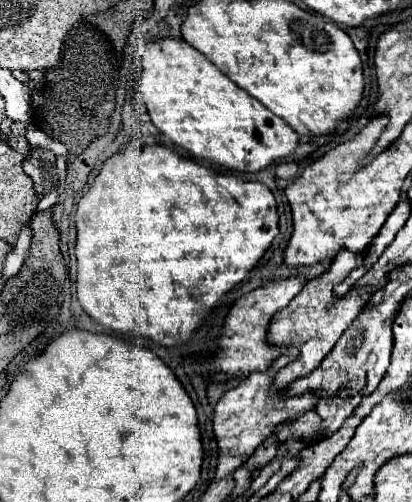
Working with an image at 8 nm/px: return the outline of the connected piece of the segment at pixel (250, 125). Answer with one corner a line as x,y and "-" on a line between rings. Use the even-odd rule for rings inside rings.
162,38
148,42
142,56
138,94
148,108
152,124
170,142
190,156
208,160
224,170
256,174
298,148
298,134
282,118
230,82
202,52
184,40

